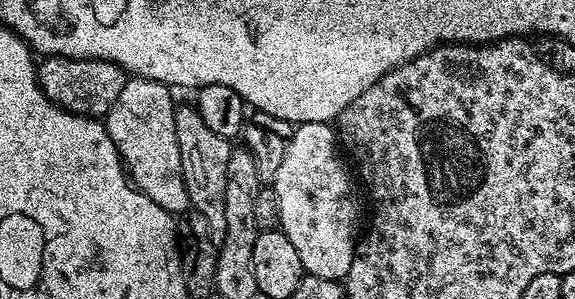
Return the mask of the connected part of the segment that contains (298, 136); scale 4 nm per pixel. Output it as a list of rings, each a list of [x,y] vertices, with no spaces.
[[[303,123],[294,126],[287,153],[283,157],[283,165],[279,165],[279,173],[271,185],[278,193],[280,230],[285,232],[287,241],[295,245],[295,253],[299,253],[299,261],[306,275],[343,281],[351,269],[353,252],[356,251],[359,242],[357,199],[353,196],[354,176],[347,163],[345,168],[344,162],[346,163],[346,160],[339,150],[339,136],[330,124]]]

